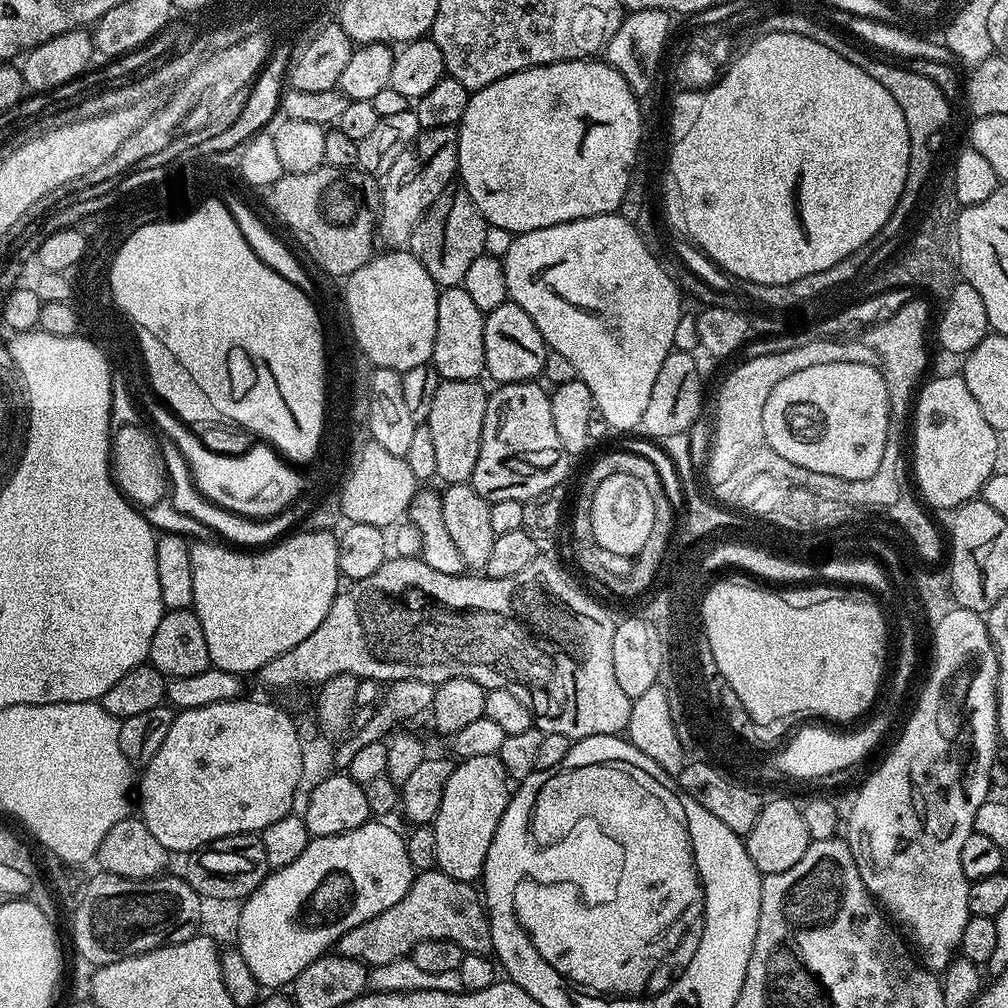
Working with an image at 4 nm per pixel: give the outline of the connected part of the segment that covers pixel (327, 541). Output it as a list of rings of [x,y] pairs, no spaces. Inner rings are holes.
[[[293,531],[291,534],[276,540],[271,546],[264,546],[256,551],[237,550],[232,546],[213,544],[211,542],[196,542],[191,545],[190,567],[194,570],[194,602],[192,608],[198,622],[202,622],[202,634],[206,634],[206,646],[208,647],[208,659],[211,667],[220,668],[223,672],[235,672],[237,674],[245,674],[244,672],[259,673],[262,666],[266,666],[274,658],[286,654],[286,650],[298,646],[298,642],[310,638],[310,634],[314,634],[314,630],[318,630],[318,622],[322,622],[322,618],[326,618],[326,614],[336,597],[335,591],[337,589],[338,574],[340,573],[338,546],[336,545],[337,537],[331,531],[299,531]]]

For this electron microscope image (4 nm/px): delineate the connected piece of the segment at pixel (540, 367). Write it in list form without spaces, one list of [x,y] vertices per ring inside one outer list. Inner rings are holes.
[[[512,300],[490,310],[484,317],[484,372],[496,379],[497,385],[526,382],[543,377],[546,358],[550,351],[542,338],[538,326],[530,319],[530,314],[522,310]]]

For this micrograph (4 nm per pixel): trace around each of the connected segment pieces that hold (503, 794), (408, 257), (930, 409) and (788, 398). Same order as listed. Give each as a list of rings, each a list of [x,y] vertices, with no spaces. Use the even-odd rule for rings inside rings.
[[[499,755],[466,757],[453,767],[450,782],[446,782],[446,790],[442,790],[442,806],[438,806],[434,821],[439,871],[467,884],[483,877],[486,850],[490,850],[494,830],[498,830],[498,822],[502,822],[509,795],[510,781]]]
[[[381,251],[354,270],[345,284],[344,304],[352,319],[355,347],[365,352],[373,366],[402,374],[431,361],[440,292],[434,278],[426,274],[426,266],[411,251]]]
[[[963,375],[950,378],[932,376],[929,381],[928,385],[925,386],[924,384],[923,387],[919,389],[918,395],[914,400],[914,414],[916,410],[916,441],[912,444],[912,464],[916,467],[916,484],[920,487],[921,493],[919,492],[919,495],[922,497],[925,505],[931,506],[930,504],[933,504],[936,508],[955,510],[959,508],[961,504],[966,504],[969,500],[977,499],[984,491],[984,484],[994,475],[994,458],[998,447],[998,432],[997,429],[990,426],[990,422],[986,422],[986,418],[982,418],[982,410],[978,410],[978,402],[974,402],[974,394],[970,394],[970,386],[966,386]]]
[[[826,362],[806,366],[806,370],[798,370],[798,374],[790,374],[790,378],[782,378],[774,390],[770,390],[770,398],[766,398],[766,406],[762,410],[762,430],[766,434],[766,442],[770,452],[780,456],[783,462],[794,462],[794,466],[802,466],[802,470],[810,470],[814,474],[830,474],[834,478],[854,480],[870,478],[881,465],[883,450],[886,448],[888,428],[892,426],[891,398],[888,392],[888,382],[885,373],[876,370],[875,363],[859,364],[858,362]]]

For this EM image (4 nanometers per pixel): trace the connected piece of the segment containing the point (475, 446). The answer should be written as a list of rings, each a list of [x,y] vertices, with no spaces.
[[[441,380],[430,406],[427,425],[435,447],[435,479],[445,485],[467,484],[474,474],[474,462],[478,462],[478,450],[482,446],[482,422],[486,422],[486,406],[489,389],[475,380]]]

